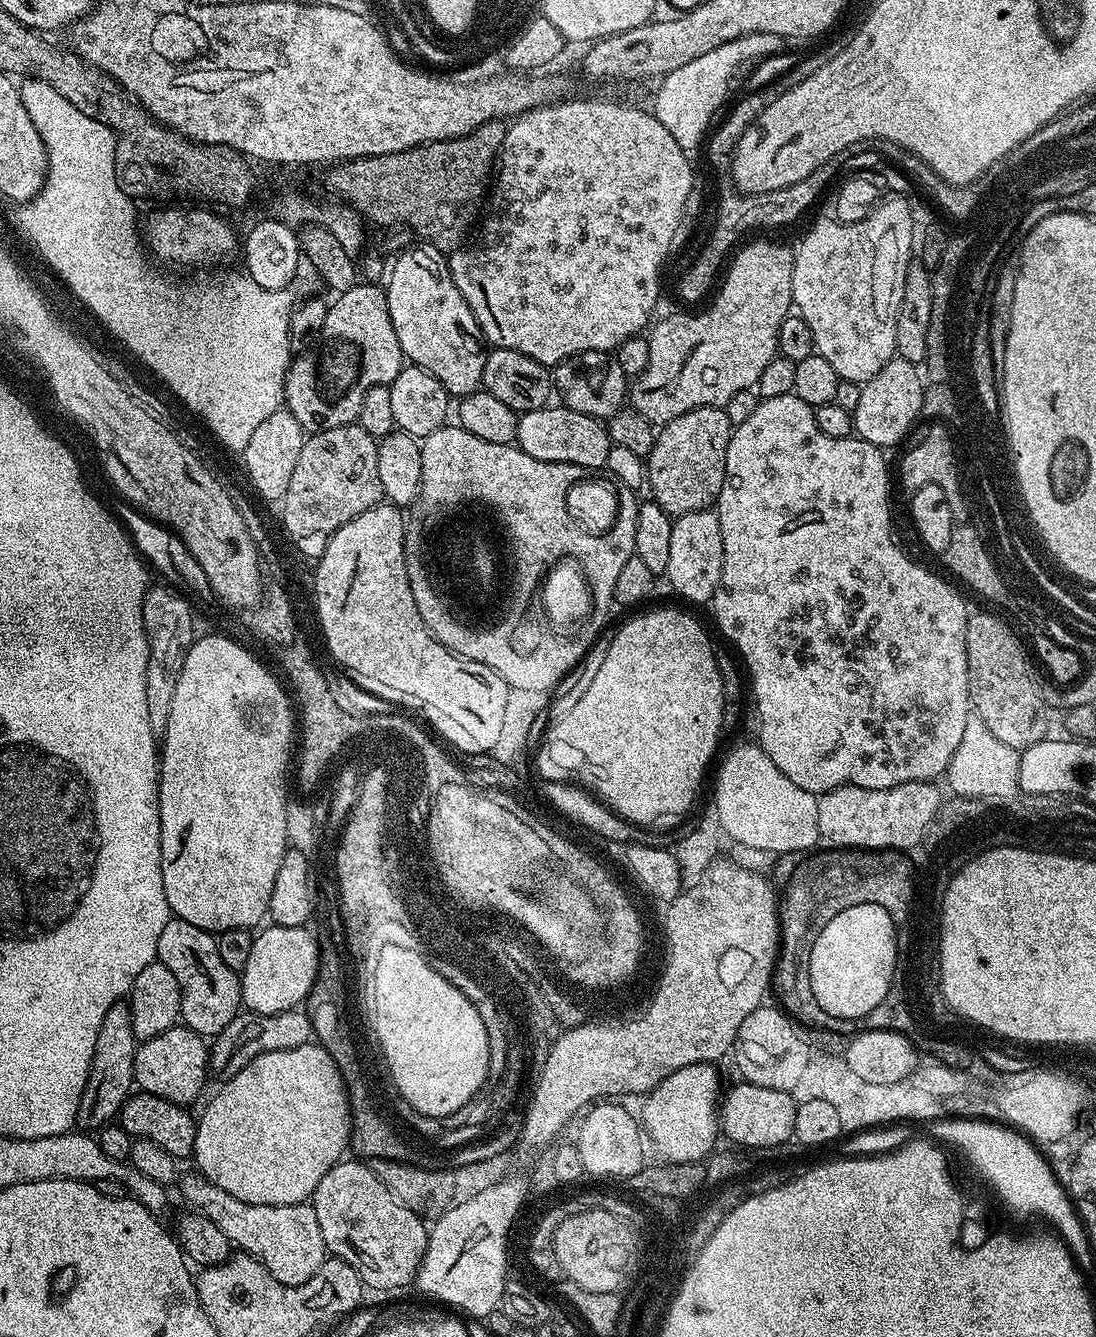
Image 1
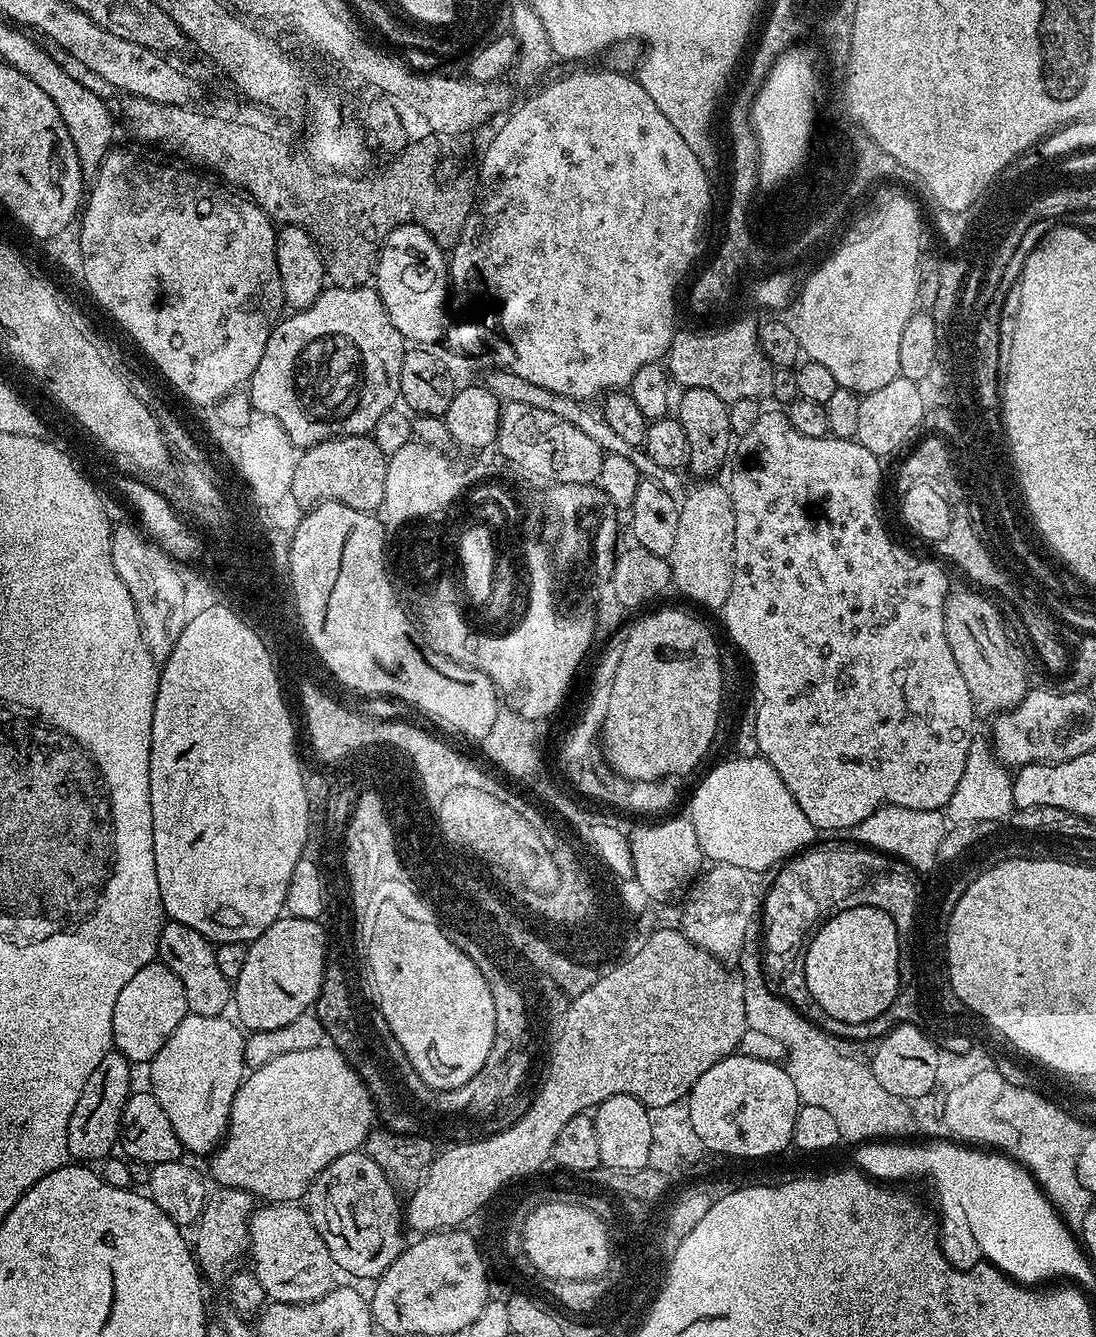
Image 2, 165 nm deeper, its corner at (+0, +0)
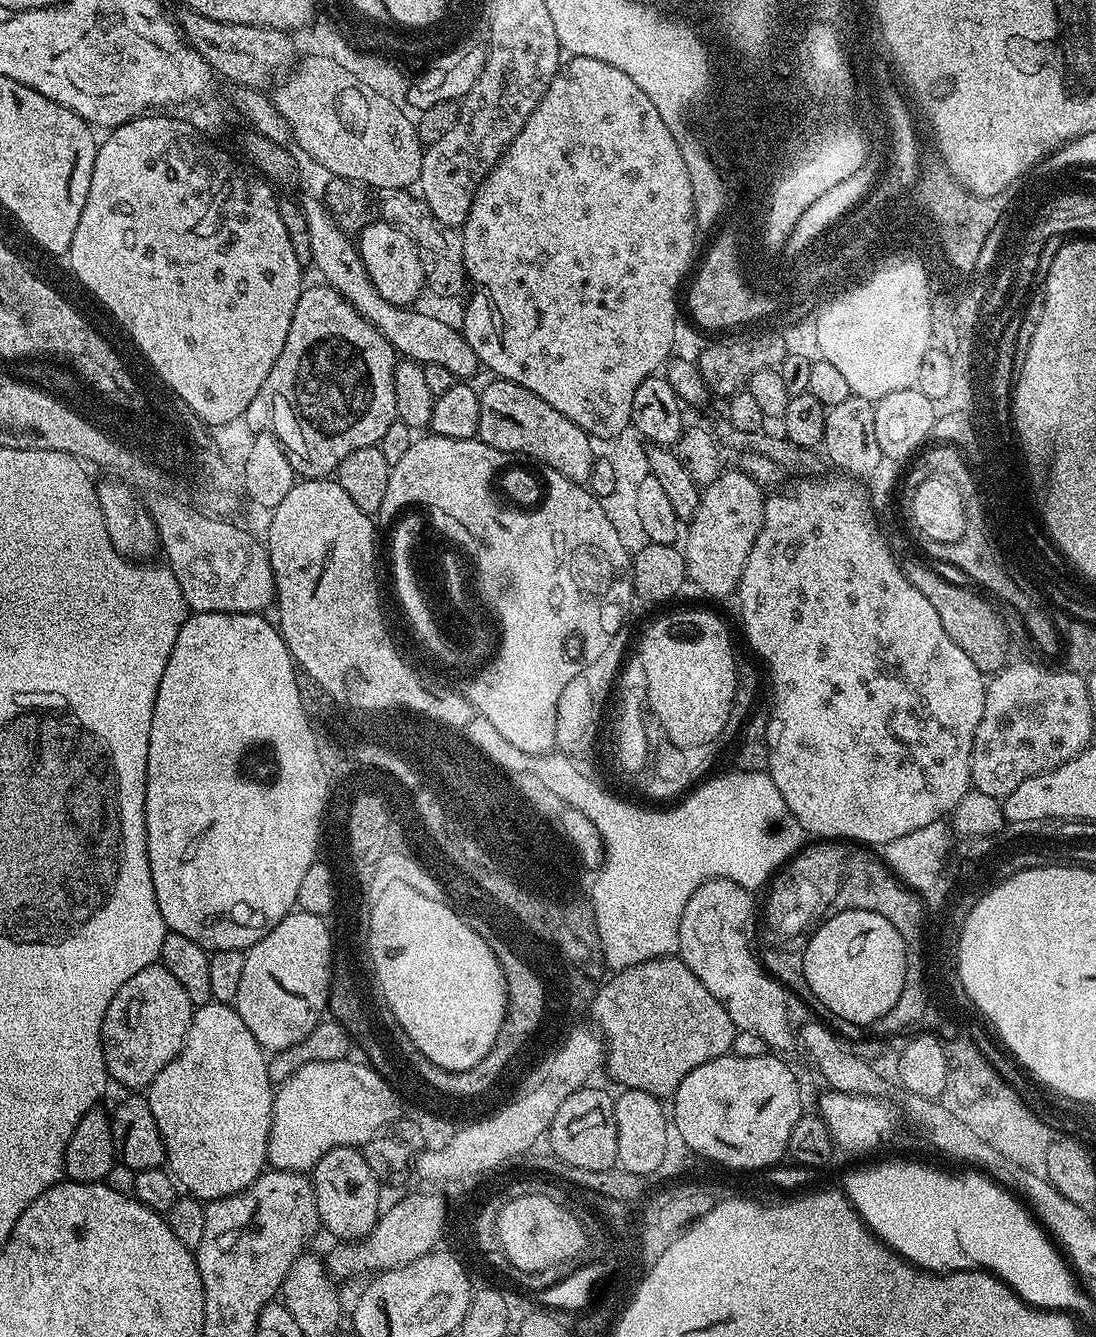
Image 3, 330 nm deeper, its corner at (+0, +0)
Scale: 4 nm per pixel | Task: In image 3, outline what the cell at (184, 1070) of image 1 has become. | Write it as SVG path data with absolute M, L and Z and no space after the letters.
M209 1002L193 1011L182 1050L152 1079L146 1095L164 1139L167 1167L179 1187L189 1188L195 1199L211 1202L233 1196L250 1187L265 1171L272 1129L274 1085L268 1076L264 1049L254 1034L246 1030L246 1022L242 1022L233 1005Z

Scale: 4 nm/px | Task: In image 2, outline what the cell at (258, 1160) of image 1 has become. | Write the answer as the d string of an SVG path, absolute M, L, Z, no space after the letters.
M325 1046L314 1050L298 1050L294 1054L282 1054L282 1058L274 1058L274 1062L266 1062L266 1066L251 1069L245 1075L238 1094L232 1103L230 1118L228 1119L228 1131L224 1134L222 1143L216 1151L211 1153L212 1176L217 1180L220 1188L240 1188L243 1192L248 1192L260 1202L296 1202L307 1193L308 1185L316 1179L316 1175L334 1158L342 1158L342 1154L350 1154L357 1151L363 1145L368 1133L374 1128L374 1105L372 1095L368 1093L368 1087L364 1084L364 1078L360 1077L355 1069L348 1064L347 1058L339 1052L337 1048Z

